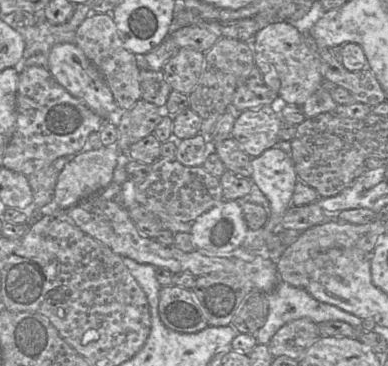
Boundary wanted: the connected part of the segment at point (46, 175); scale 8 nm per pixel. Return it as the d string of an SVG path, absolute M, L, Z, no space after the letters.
M59 157L48 166L26 176L32 191L33 202L38 209L53 200L58 176L73 157Z

